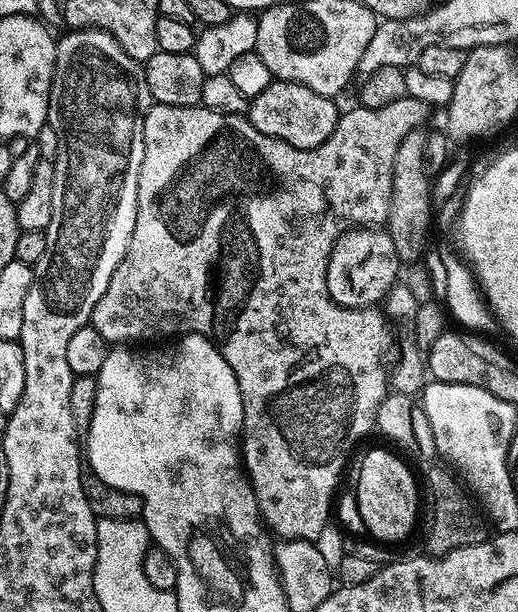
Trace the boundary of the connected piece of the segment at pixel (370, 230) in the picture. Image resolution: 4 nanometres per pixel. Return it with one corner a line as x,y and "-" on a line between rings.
385,227
351,228
338,239
336,246
332,246
326,275
328,294
332,302
345,308
372,308
381,305
386,293
399,279
398,267
400,261

